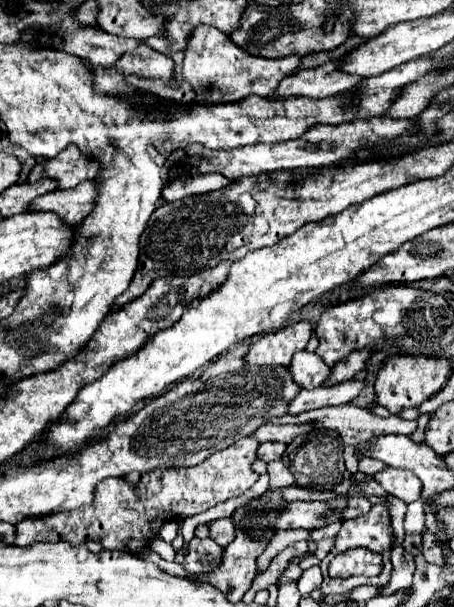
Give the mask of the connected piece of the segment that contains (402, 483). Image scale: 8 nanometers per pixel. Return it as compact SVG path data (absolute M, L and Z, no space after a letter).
M387 467L373 475L373 479L393 497L413 503L421 497L421 479L415 473L409 473L407 469L393 469Z

